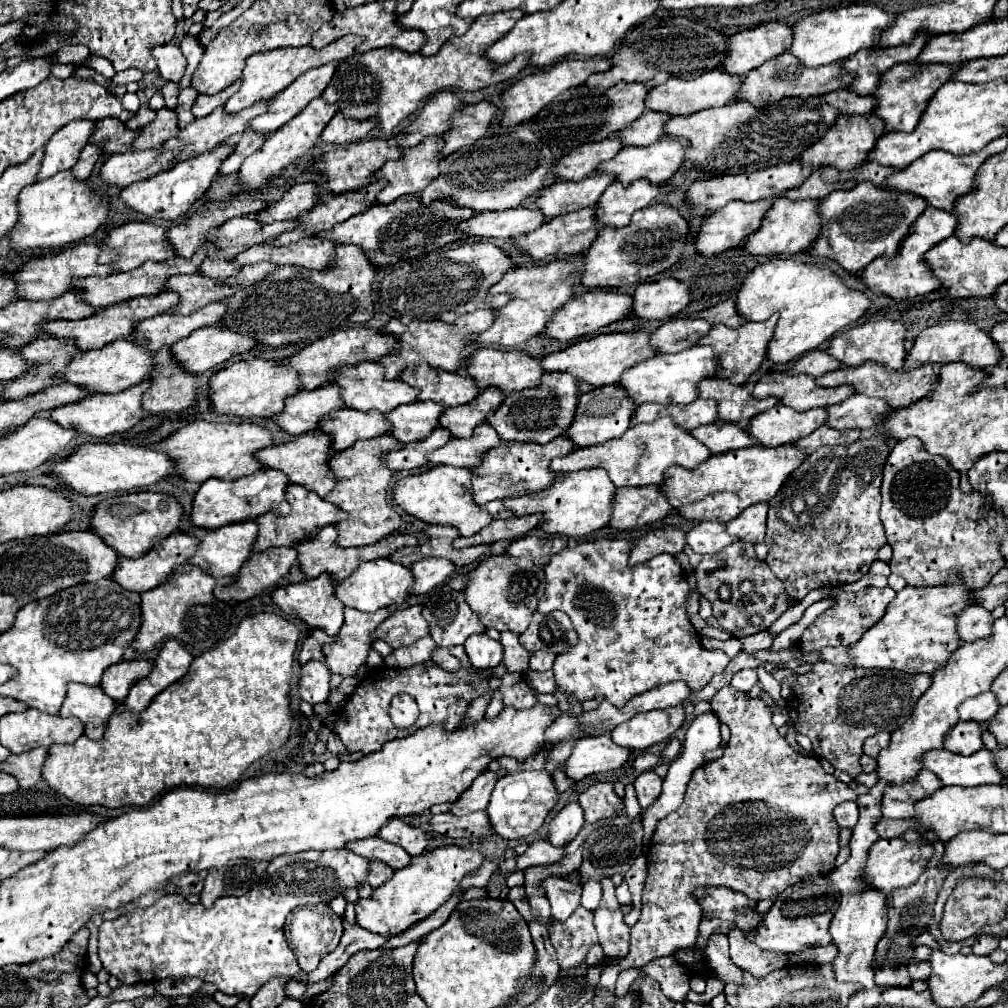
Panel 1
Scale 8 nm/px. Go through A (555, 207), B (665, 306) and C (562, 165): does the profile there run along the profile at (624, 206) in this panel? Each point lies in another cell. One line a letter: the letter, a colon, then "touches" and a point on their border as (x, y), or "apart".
A: touches (601, 193)
B: apart
C: apart

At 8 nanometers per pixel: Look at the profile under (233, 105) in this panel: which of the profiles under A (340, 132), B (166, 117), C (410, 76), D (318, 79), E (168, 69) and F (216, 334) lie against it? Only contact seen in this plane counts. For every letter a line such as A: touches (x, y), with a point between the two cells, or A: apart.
A: apart
B: apart
C: touches (349, 56)
D: touches (303, 73)
E: apart
F: apart

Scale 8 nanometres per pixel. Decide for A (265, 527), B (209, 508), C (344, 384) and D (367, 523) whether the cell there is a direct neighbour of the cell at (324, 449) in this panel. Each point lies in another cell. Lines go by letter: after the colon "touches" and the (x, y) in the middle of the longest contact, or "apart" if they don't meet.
A: touches (307, 489)
B: touches (278, 470)
C: apart
D: touches (330, 474)

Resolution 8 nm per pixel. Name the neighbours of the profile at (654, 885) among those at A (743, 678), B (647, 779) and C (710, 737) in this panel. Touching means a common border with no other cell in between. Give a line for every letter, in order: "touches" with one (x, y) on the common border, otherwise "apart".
A: touches (738, 689)
B: apart
C: touches (678, 805)

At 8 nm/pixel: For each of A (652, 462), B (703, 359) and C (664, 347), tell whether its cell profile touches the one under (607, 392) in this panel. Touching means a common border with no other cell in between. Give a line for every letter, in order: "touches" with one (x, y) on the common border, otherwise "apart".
A: touches (604, 441)
B: touches (627, 394)
C: apart

